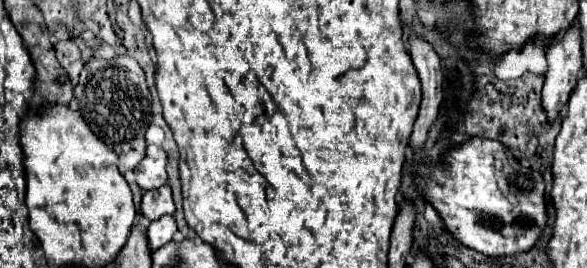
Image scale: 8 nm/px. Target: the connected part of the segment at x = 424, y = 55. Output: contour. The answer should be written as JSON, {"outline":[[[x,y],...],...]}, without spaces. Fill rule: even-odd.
{"outline":[[[411,33],[409,53],[411,53],[413,65],[419,73],[419,79],[423,83],[423,101],[421,101],[419,117],[415,121],[413,135],[411,135],[411,151],[415,155],[419,155],[425,147],[431,125],[435,123],[435,119],[439,115],[439,107],[443,101],[443,79],[445,79],[445,75],[443,75],[439,55],[435,53],[433,45],[425,37]]]}

